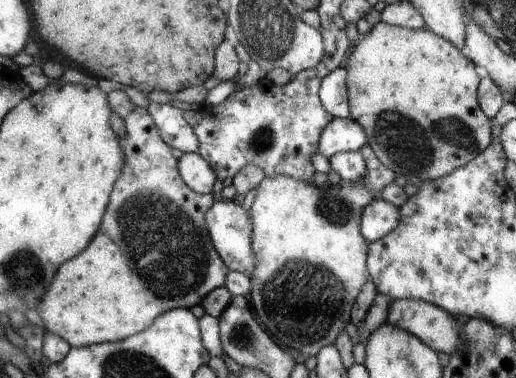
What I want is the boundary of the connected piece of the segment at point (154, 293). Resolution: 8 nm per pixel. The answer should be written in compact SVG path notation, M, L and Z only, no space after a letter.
M136 106L134 111L123 120L125 121L124 131L126 131L126 137L122 139L122 149L124 149L124 155L126 155L126 167L124 167L122 176L119 177L119 181L116 183L116 193L112 193L112 205L108 205L108 211L104 213L104 229L100 229L100 233L96 233L96 241L92 239L92 245L88 245L88 249L84 253L80 253L80 257L74 257L72 261L66 261L64 265L60 265L60 273L56 273L52 285L46 289L42 301L40 301L36 309L40 317L42 317L46 331L54 332L64 338L71 347L75 348L106 342L121 342L126 337L134 335L134 333L143 332L163 313L176 308L192 309L195 305L200 305L203 297L208 296L210 292L226 285L227 275L230 271L229 267L218 255L216 248L212 247L211 236L207 228L206 215L210 211L212 204L214 204L214 195L198 195L183 180L179 167L176 167L176 157L174 157L172 149L163 140L154 118L147 109Z

